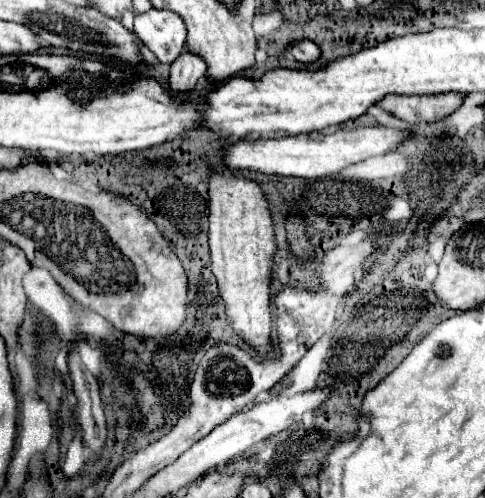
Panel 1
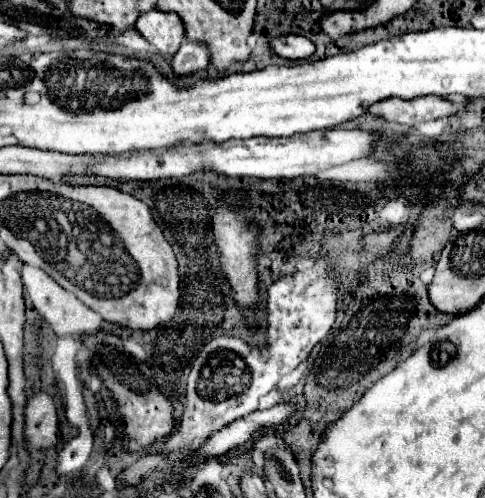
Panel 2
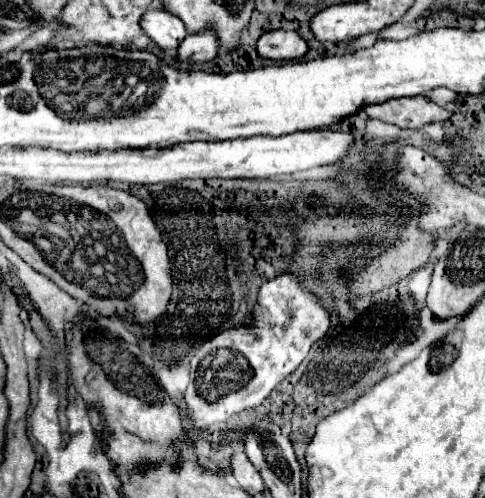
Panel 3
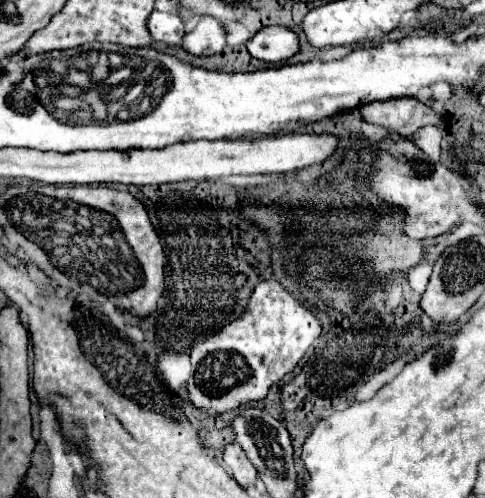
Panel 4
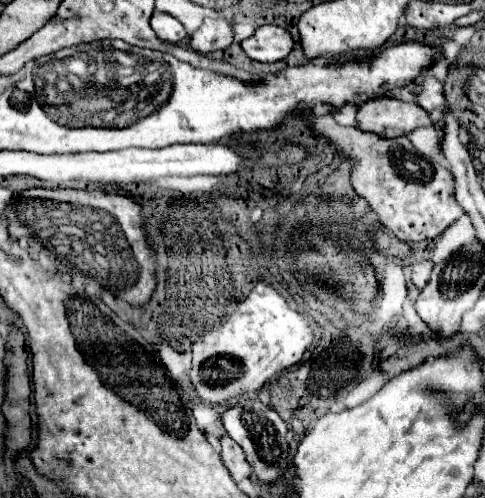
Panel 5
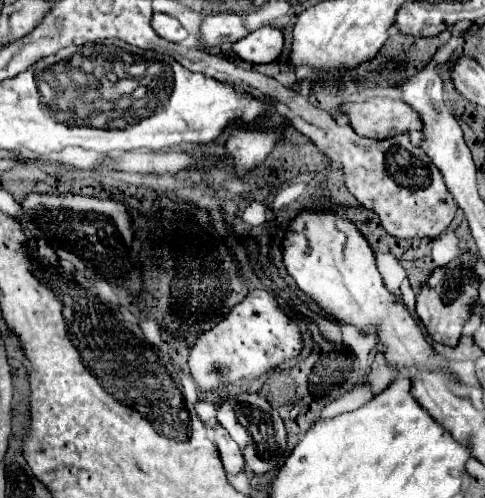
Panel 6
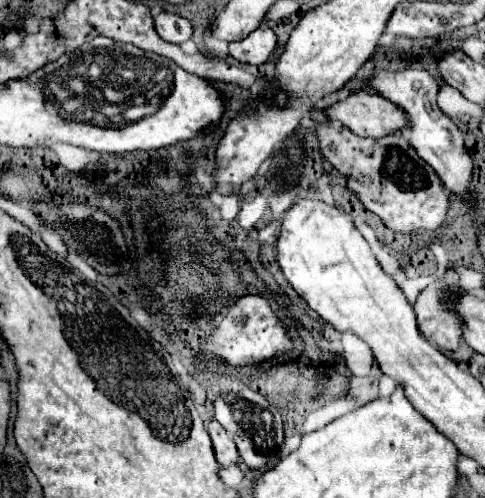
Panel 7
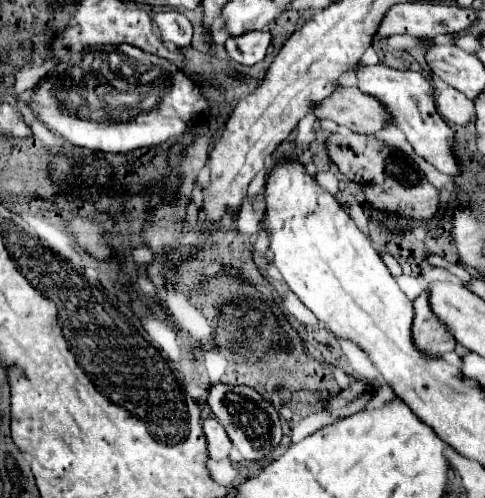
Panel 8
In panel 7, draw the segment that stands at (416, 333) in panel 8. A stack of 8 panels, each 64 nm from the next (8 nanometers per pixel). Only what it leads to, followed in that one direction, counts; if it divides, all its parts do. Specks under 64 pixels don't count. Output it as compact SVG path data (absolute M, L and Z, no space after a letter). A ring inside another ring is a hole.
M450 272L446 280L430 284L420 292L414 304L418 318L418 330L430 344L442 350L456 350L460 344L460 320L442 304L444 292L460 290L456 284L456 274Z

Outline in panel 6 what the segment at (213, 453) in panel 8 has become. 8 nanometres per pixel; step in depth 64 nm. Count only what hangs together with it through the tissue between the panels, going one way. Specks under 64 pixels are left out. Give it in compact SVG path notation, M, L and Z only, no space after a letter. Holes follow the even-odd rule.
M222 426L214 428L214 442L216 442L216 448L220 452L220 460L222 460L226 472L236 474L236 472L246 468L246 462L244 462L240 446L230 438L230 434Z

